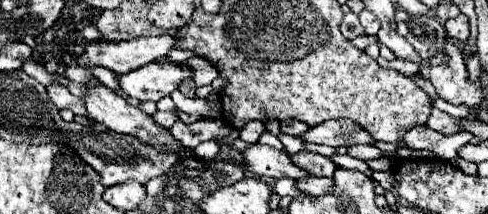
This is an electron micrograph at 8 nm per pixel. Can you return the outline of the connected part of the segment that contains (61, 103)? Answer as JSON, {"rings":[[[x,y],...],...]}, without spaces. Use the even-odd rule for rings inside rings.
{"rings":[[[54,81],[54,83],[48,85],[48,97],[52,99],[52,103],[54,103],[58,109],[72,109],[74,115],[84,115],[84,117],[88,117],[84,105],[82,105],[82,101],[80,101],[80,97],[72,95],[72,93],[70,93],[64,85],[60,85],[58,81]]]}

